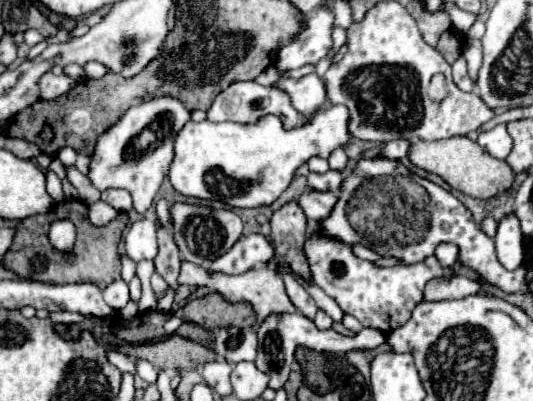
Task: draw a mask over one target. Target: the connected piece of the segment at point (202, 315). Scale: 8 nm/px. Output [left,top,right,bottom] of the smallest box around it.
[174,293,256,331]

